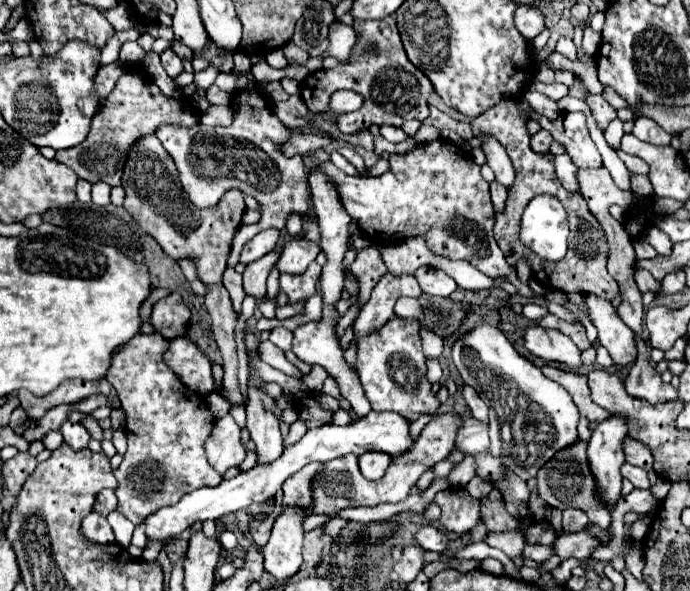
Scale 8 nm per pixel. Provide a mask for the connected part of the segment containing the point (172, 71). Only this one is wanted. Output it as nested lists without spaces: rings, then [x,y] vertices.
[[[167,48],[167,50],[161,54],[161,62],[163,62],[163,68],[167,70],[167,74],[169,74],[171,78],[177,78],[177,76],[183,72],[183,62],[181,62],[181,58],[179,58],[171,48]]]

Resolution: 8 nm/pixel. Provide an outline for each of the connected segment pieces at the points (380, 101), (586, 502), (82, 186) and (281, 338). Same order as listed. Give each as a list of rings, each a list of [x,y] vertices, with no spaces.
[[[387,16],[383,20],[355,20],[353,28],[361,32],[363,48],[359,56],[353,56],[353,64],[339,64],[337,68],[317,70],[309,74],[301,84],[301,98],[305,100],[307,108],[311,112],[327,112],[331,94],[339,88],[347,88],[359,92],[365,102],[361,110],[337,116],[337,128],[343,134],[353,134],[357,130],[369,128],[371,124],[401,126],[405,120],[423,122],[429,116],[427,98],[433,94],[433,88],[429,84],[429,78],[425,78],[425,74],[415,68],[405,56],[393,16]]]
[[[579,440],[579,444],[573,444],[573,448],[567,448],[567,452],[557,452],[549,464],[541,468],[537,474],[537,490],[539,496],[553,508],[565,510],[565,508],[579,508],[589,516],[589,522],[593,524],[611,524],[611,512],[597,500],[593,476],[589,472],[587,464],[587,442]]]
[[[79,180],[77,182],[77,188],[75,188],[75,194],[77,194],[77,200],[79,202],[89,204],[91,202],[91,184],[87,180]]]
[[[277,327],[270,333],[269,340],[284,352],[291,350],[293,333],[283,327]]]

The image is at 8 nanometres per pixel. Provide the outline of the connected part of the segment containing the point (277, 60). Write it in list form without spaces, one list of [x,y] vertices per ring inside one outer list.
[[[281,48],[271,50],[271,52],[267,54],[267,64],[269,64],[271,68],[285,68],[285,66],[287,66],[287,60],[285,60],[285,56],[283,56],[283,50],[281,50]]]

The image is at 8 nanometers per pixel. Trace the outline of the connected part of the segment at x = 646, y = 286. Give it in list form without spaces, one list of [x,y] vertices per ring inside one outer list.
[[[637,268],[637,272],[635,272],[635,282],[637,282],[637,288],[639,288],[641,292],[653,290],[655,294],[659,294],[659,282],[651,276],[651,272],[649,272],[649,270]]]

